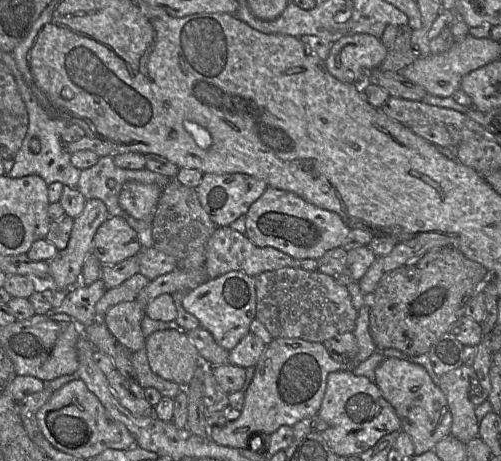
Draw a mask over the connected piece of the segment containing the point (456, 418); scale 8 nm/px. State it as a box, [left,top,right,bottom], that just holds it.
[439,365,479,444]

